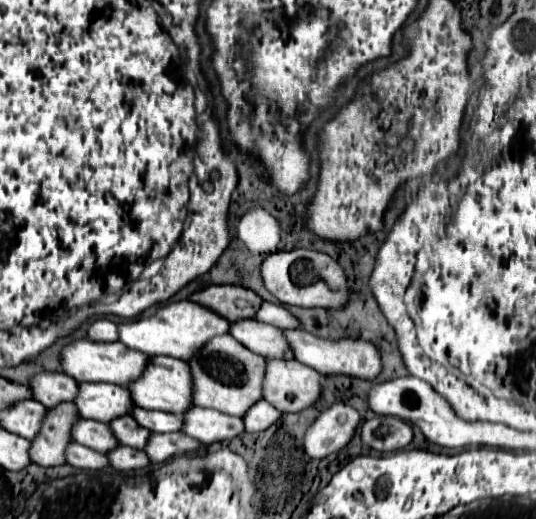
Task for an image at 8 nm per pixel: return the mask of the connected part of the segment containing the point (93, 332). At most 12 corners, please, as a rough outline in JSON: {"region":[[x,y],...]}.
{"region":[[92,319],[88,337],[116,341],[116,325],[110,319]]}

